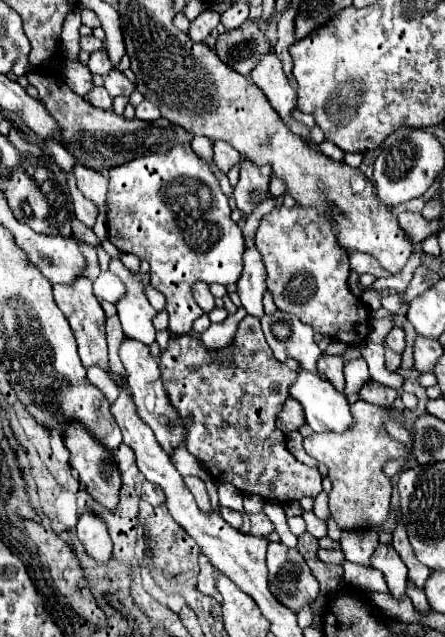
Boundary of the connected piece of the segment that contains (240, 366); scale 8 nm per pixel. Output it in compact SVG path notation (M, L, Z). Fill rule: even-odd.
M246 314L238 324L234 342L218 350L206 348L200 340L188 334L172 336L166 352L160 356L160 370L170 402L188 422L186 448L210 470L216 482L228 482L242 494L258 494L264 500L276 500L282 504L302 500L304 496L318 496L322 490L322 476L318 468L308 468L298 462L286 448L284 432L276 428L276 418L284 402L290 398L288 388L292 386L292 380L296 380L300 364L296 364L296 360L280 362L272 356L272 350L260 332L260 320L256 316Z

